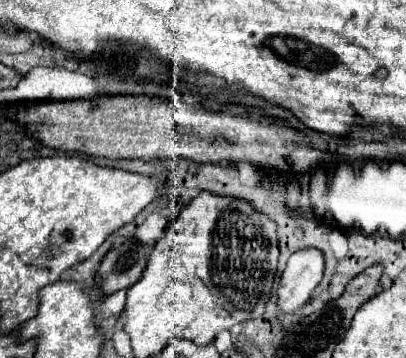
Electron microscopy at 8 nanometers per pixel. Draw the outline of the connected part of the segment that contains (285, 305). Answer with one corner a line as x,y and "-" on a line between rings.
299,249
295,251
289,261
285,271
281,273
279,289
277,289
277,307
283,313
295,313
301,309
313,289
319,285
321,277
325,271
325,261
323,253
317,249

